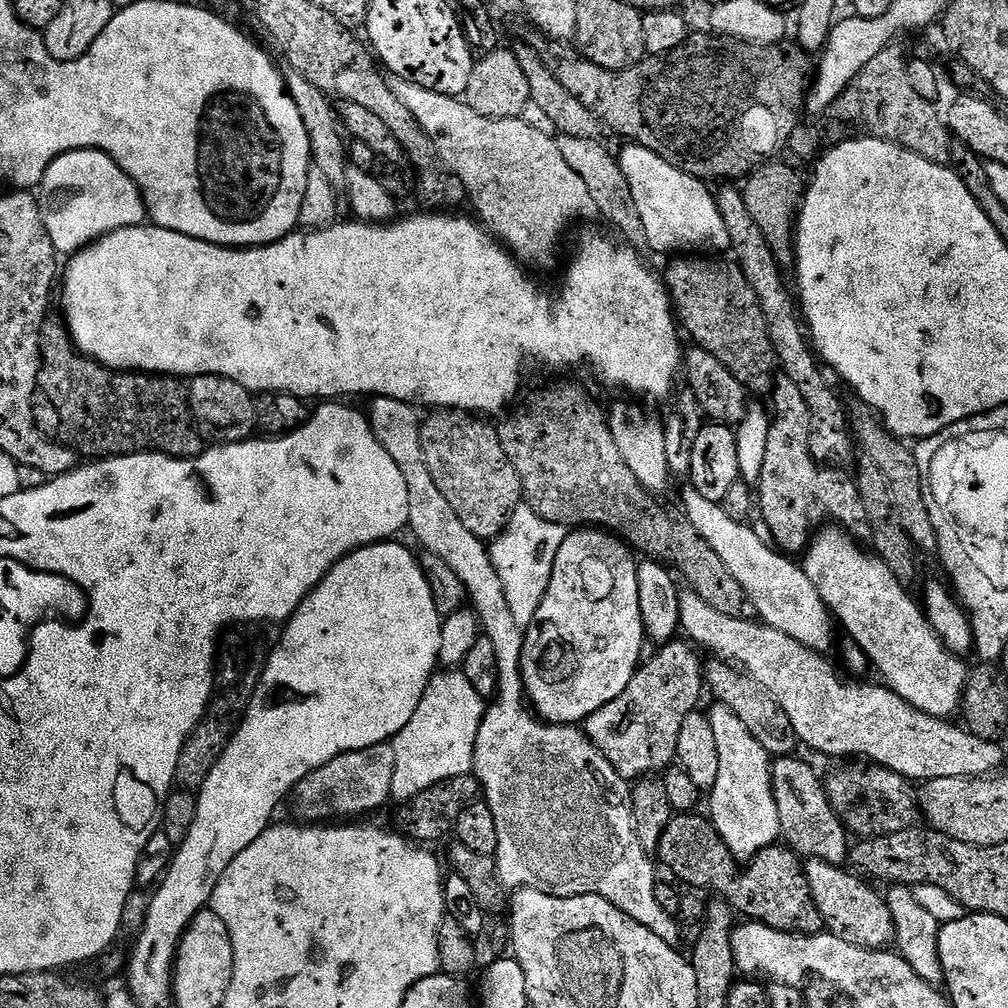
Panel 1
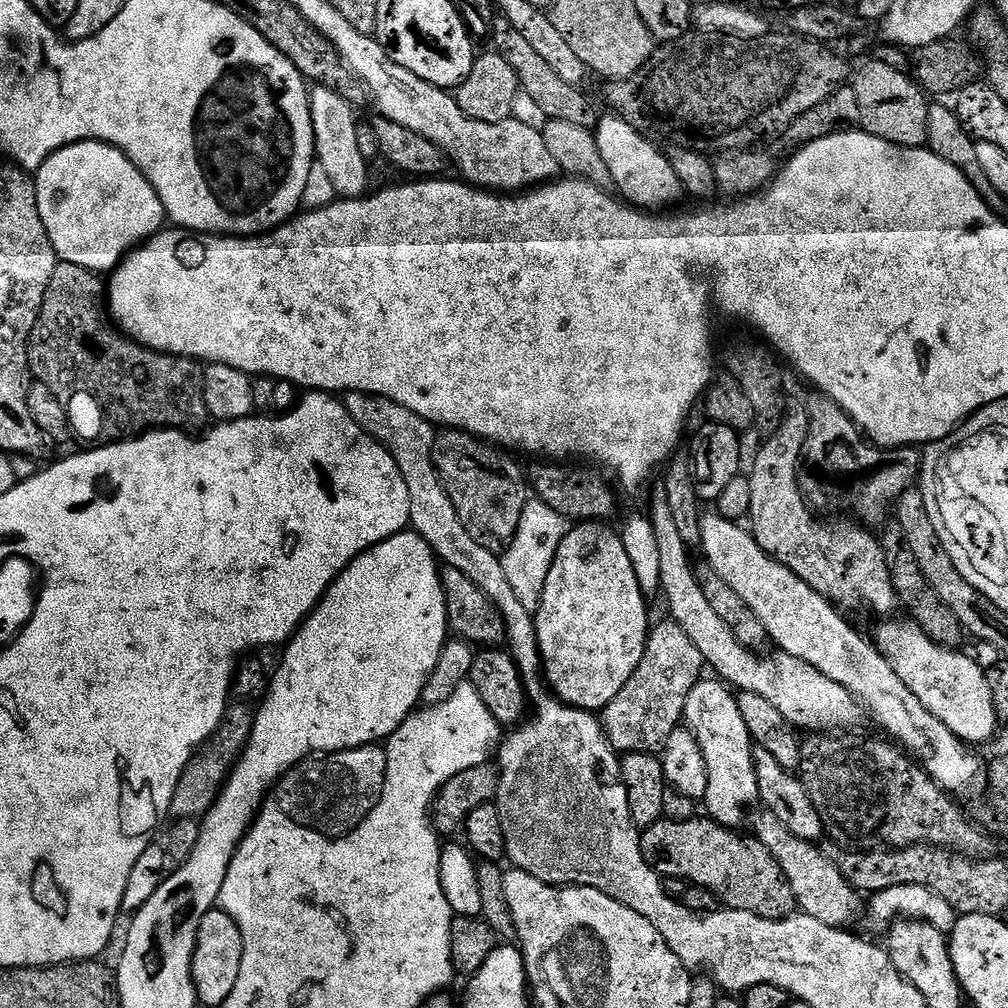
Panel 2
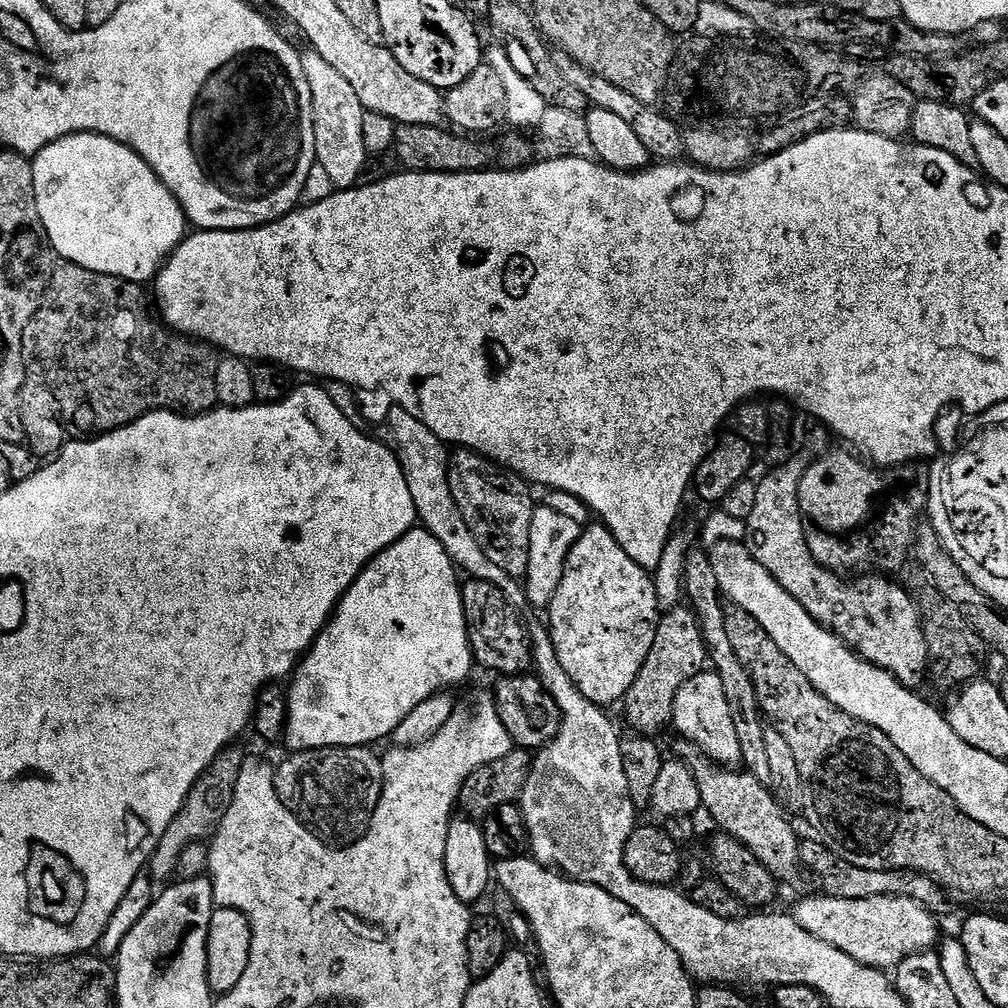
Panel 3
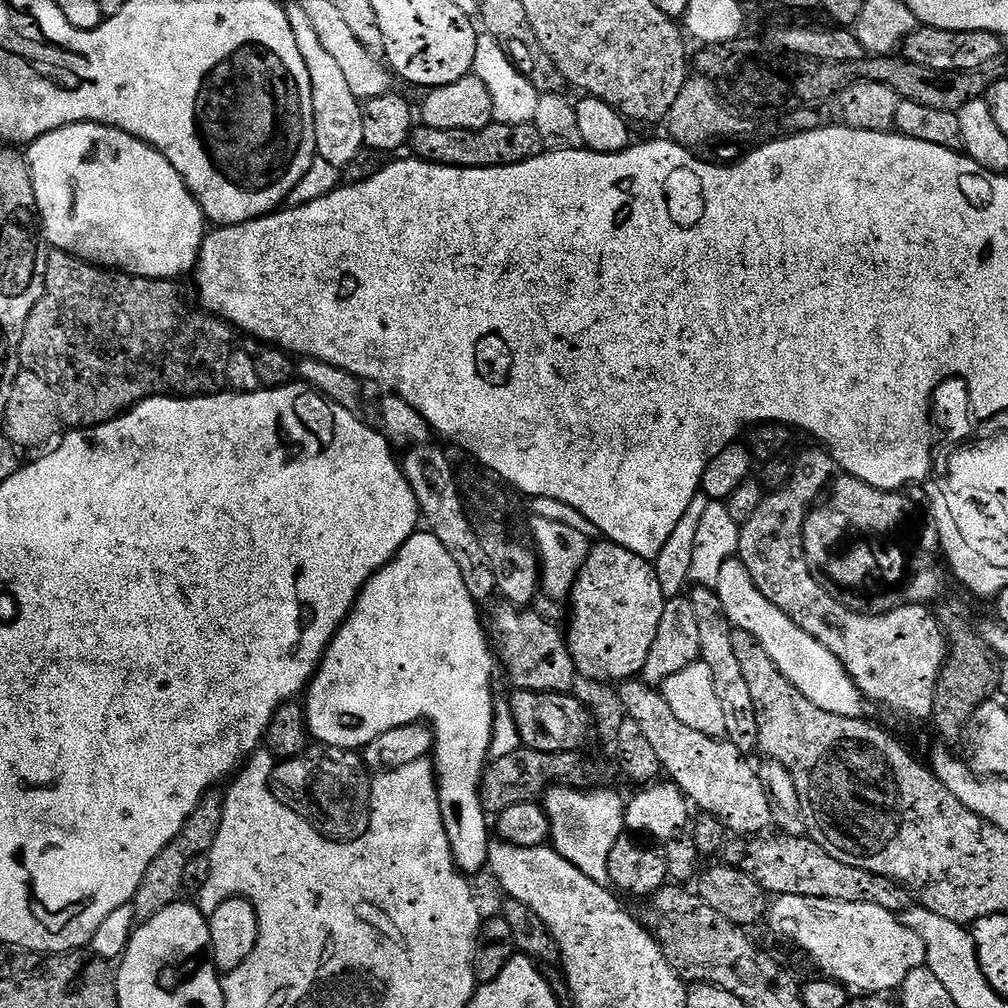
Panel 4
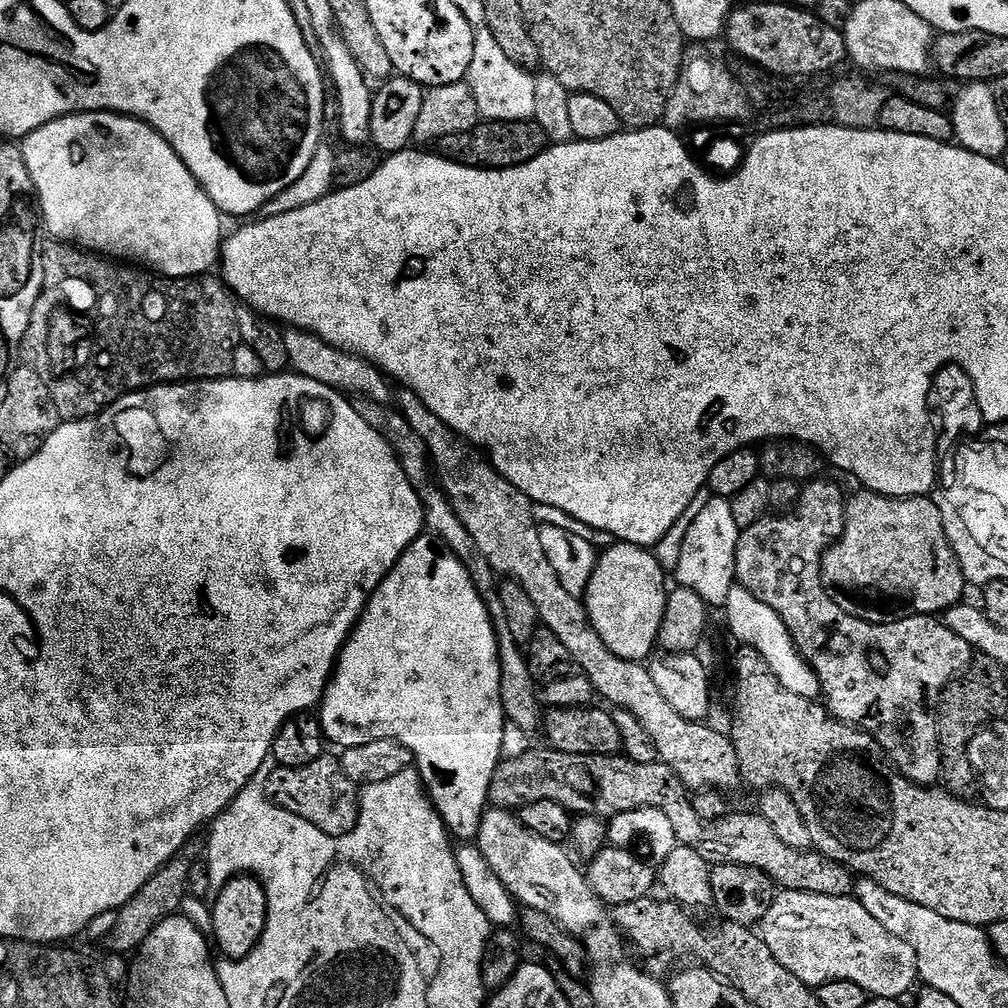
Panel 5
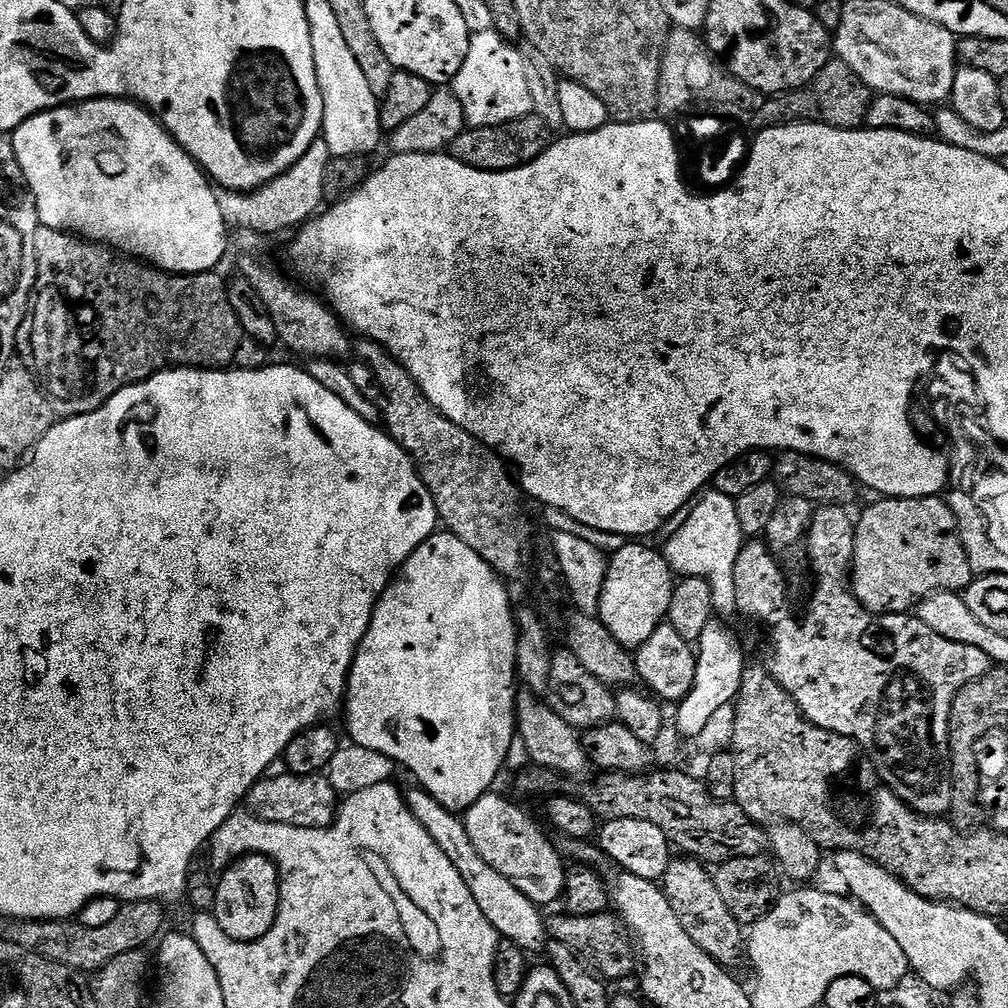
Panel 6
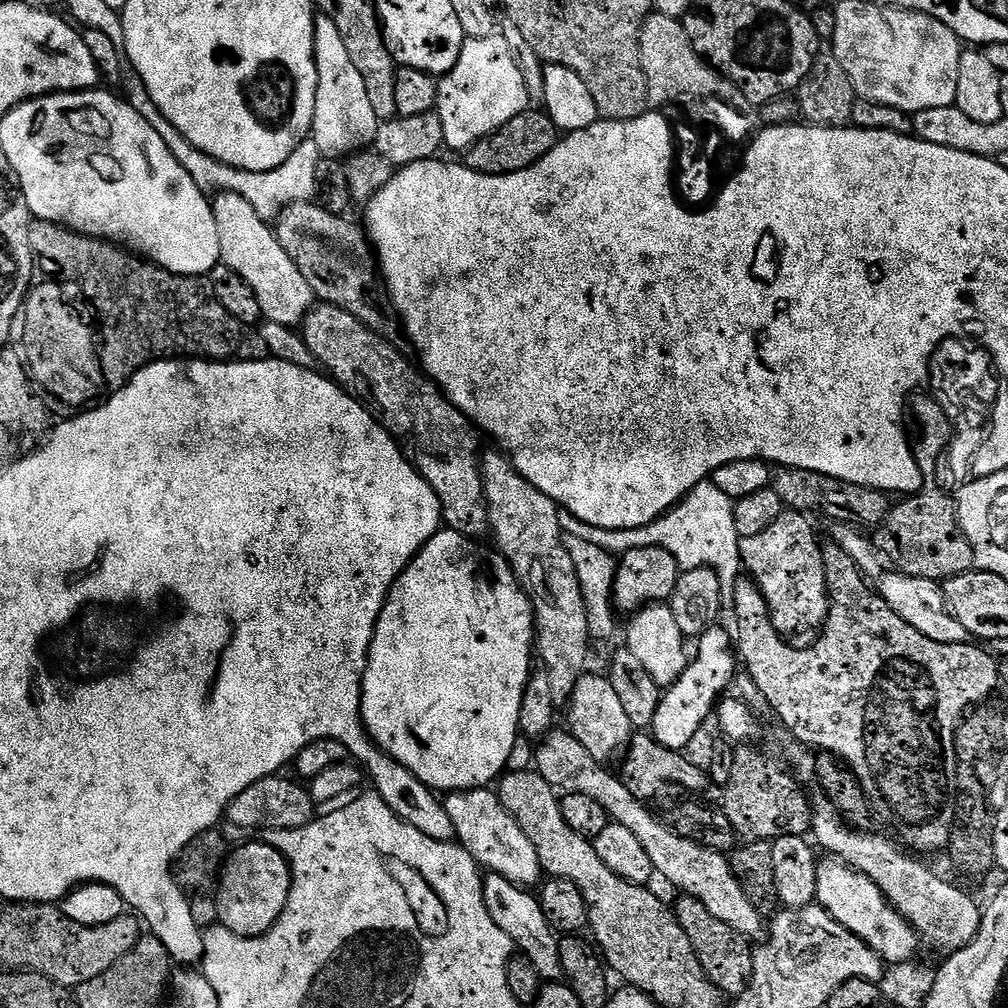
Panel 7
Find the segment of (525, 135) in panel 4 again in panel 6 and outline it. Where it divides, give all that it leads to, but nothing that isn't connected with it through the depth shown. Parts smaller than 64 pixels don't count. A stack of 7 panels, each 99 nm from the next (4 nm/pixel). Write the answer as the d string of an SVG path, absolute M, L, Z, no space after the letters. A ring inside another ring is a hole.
M533 114L498 126L465 127L464 132L458 134L458 138L454 138L450 155L458 162L462 162L474 170L505 172L506 170L520 168L523 164L534 162L551 146L553 139L554 130L546 122L542 122L542 118Z

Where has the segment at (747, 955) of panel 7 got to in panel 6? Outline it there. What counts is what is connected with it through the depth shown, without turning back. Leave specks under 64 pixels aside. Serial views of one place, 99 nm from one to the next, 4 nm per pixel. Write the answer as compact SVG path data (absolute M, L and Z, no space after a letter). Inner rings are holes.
M680 856L680 859L671 859L668 864L667 874L662 881L667 902L673 907L682 930L706 954L710 954L721 966L732 968L740 959L743 959L746 948L746 936L743 925L730 914L726 904L719 897L716 889L716 881L709 869L701 862L688 856Z

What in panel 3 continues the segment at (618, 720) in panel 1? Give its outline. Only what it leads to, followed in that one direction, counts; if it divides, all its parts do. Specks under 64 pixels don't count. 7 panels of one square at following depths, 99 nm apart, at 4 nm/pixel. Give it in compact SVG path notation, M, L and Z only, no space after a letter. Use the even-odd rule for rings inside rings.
M691 607L672 608L661 615L658 630L654 634L654 646L650 646L650 654L646 654L646 662L642 662L642 670L638 670L638 678L634 678L634 686L624 695L622 709L628 719L629 729L640 734L657 734L664 727L672 724L674 698L678 698L678 690L690 678L705 671L708 660L708 648L702 638L702 630L698 618Z

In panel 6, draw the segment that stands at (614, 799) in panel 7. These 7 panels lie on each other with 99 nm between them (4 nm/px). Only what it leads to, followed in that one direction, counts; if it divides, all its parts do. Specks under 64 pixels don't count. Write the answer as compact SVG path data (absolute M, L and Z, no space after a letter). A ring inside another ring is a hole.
M522 690L516 698L516 724L518 738L525 743L529 761L537 768L545 768L561 778L584 776L590 769L588 751L584 748L581 733L571 728L537 693Z

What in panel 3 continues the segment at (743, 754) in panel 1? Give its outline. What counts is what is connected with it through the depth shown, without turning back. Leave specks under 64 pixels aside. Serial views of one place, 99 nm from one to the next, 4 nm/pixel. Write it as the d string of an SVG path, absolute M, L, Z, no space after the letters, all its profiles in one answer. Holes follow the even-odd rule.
M714 670L699 672L685 682L682 690L678 690L678 698L674 698L672 724L689 740L685 740L689 745L695 746L709 760L721 766L740 764L742 750L738 746L730 706L726 702L726 693L722 691L722 678L718 678Z

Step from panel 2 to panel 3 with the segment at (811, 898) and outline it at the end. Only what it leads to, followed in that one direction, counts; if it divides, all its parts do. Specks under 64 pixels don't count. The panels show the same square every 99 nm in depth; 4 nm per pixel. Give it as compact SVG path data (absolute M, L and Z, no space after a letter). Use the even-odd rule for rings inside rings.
M684 746L684 749L678 752L678 756L687 763L688 769L694 774L703 811L705 813L708 811L712 815L713 822L720 827L717 829L723 835L733 836L735 840L745 844L777 881L798 883L800 872L802 873L800 862L802 840L801 837L796 837L791 822L784 817L785 809L776 799L771 787L760 784L758 778L754 778L747 770L733 770L731 767L716 764L691 747Z

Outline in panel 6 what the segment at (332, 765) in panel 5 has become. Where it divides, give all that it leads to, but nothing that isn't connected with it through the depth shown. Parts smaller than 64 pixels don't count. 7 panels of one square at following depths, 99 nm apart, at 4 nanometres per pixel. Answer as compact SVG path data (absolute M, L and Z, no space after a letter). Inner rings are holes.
M283 774L259 780L246 797L247 811L266 822L278 822L282 826L299 828L328 828L336 819L338 794L330 786L327 775L294 776Z

